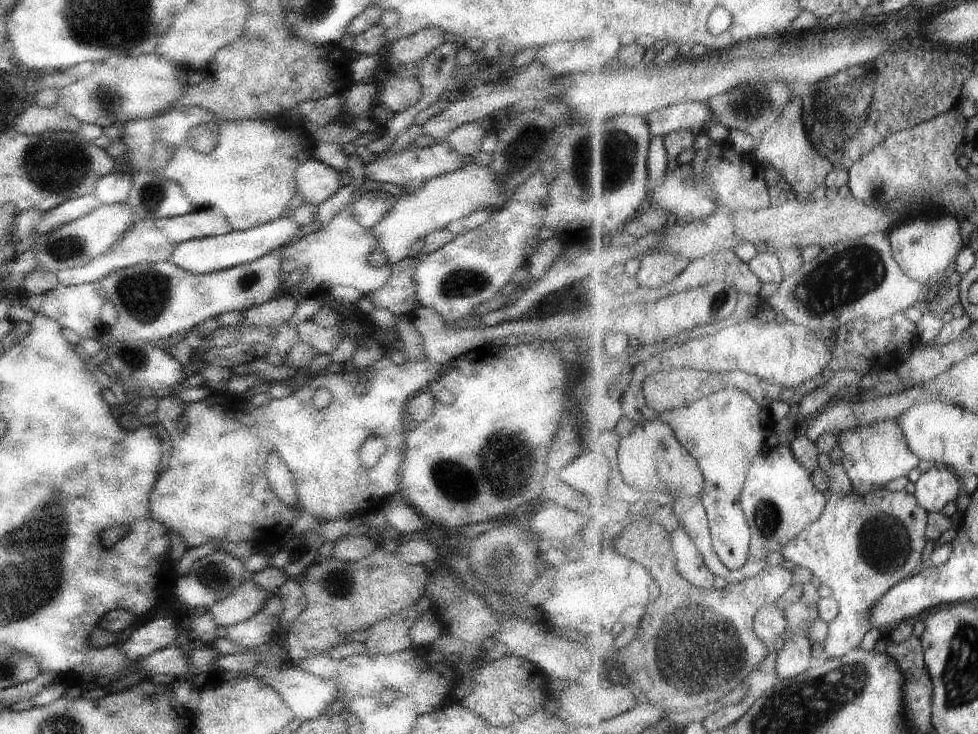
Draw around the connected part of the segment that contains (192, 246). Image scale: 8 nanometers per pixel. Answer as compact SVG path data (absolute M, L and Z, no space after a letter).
M281 216L272 222L260 225L256 228L246 231L232 231L230 234L222 236L204 237L190 239L179 244L174 249L172 256L169 258L178 268L191 272L192 274L206 274L234 268L241 264L254 262L272 250L276 250L284 244L288 244L298 232L300 224L294 220L293 216Z

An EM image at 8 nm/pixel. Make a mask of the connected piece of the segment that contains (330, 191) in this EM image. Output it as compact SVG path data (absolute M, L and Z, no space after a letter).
M310 159L296 170L296 188L304 202L318 206L342 188L341 174L318 159Z

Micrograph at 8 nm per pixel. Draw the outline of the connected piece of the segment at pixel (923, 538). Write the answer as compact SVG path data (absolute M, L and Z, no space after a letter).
M886 488L872 494L852 493L848 496L833 495L825 513L800 533L782 553L785 560L791 560L796 567L811 570L825 586L828 586L840 603L841 613L830 623L830 634L826 638L824 661L832 660L862 646L866 635L872 630L870 612L873 607L895 586L912 577L924 560L924 550L929 541L928 528L930 511L926 510L915 494L902 491L891 492Z

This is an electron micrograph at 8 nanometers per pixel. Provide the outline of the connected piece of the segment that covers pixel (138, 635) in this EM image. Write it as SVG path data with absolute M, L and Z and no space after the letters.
M162 615L149 617L147 622L133 632L121 649L126 658L140 662L154 652L175 645L179 633L173 618Z

